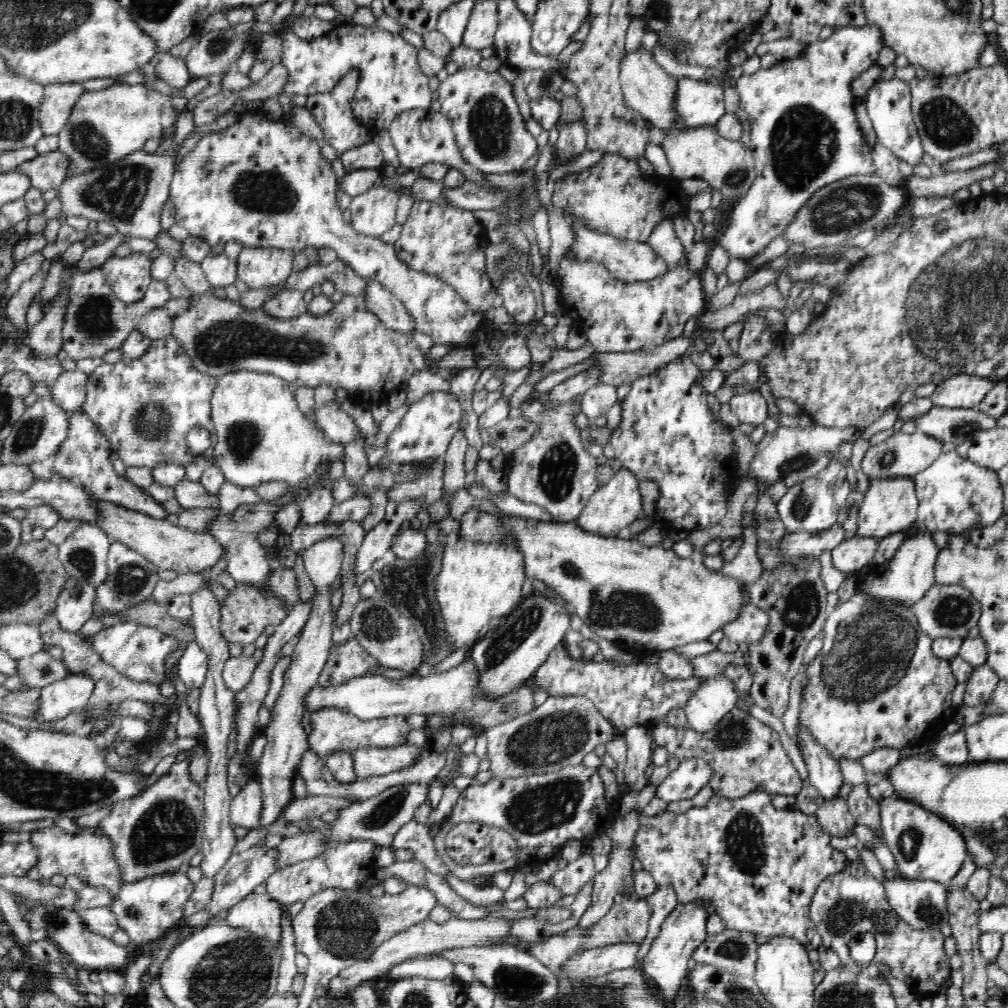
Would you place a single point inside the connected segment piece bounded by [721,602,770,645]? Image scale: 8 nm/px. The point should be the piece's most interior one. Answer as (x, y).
(752, 624)

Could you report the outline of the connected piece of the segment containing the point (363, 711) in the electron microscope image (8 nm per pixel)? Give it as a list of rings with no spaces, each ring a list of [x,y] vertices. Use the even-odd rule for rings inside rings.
[[[472,658],[455,667],[446,667],[444,672],[435,673],[433,670],[424,678],[413,673],[401,680],[387,680],[382,675],[359,677],[342,684],[341,686],[328,687],[326,689],[318,684],[307,696],[304,702],[304,710],[312,713],[321,708],[336,707],[340,711],[348,711],[354,717],[362,720],[370,720],[387,716],[410,714],[424,714],[444,712],[455,714],[461,718],[462,723],[470,725],[476,731],[483,731],[500,723],[510,722],[522,714],[528,714],[534,710],[535,684],[528,679],[514,688],[510,694],[489,700],[481,696],[479,688],[478,667],[474,665]]]

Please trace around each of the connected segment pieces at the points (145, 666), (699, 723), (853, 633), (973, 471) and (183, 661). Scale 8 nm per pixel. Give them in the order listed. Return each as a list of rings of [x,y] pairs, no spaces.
[[[136,622],[116,623],[89,638],[89,641],[102,660],[120,671],[123,676],[138,683],[150,682],[155,686],[160,686],[166,678],[166,656],[179,648],[179,641],[175,637]]]
[[[722,673],[717,675],[703,678],[703,685],[684,706],[687,722],[694,731],[705,733],[716,727],[739,700],[734,682]]]
[[[861,582],[852,598],[837,605],[827,617],[823,627],[825,633],[823,637],[824,652],[814,657],[807,667],[807,683],[803,686],[801,704],[799,706],[799,724],[810,733],[812,738],[815,738],[816,744],[821,744],[830,753],[830,756],[837,761],[842,760],[842,758],[861,760],[866,752],[878,748],[902,750],[902,748],[926,744],[939,731],[942,731],[947,724],[953,721],[957,708],[952,704],[952,692],[958,683],[954,673],[952,673],[952,669],[950,669],[950,659],[934,655],[931,647],[933,639],[921,631],[913,608],[907,608],[902,604],[895,604],[894,601],[890,600],[875,601],[874,598],[869,596],[868,592],[863,590],[864,587],[868,586]]]
[[[956,451],[941,452],[928,468],[913,476],[918,497],[917,520],[922,531],[946,531],[948,536],[983,527],[996,522],[1003,515],[1004,489],[998,473],[962,458]]]
[[[195,640],[188,643],[177,665],[178,675],[187,689],[200,691],[208,672],[208,655],[204,649]]]

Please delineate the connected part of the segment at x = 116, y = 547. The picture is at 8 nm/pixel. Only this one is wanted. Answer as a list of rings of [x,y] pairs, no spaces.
[[[116,541],[109,547],[107,564],[108,578],[102,586],[95,588],[95,598],[98,599],[98,605],[102,609],[106,609],[111,614],[120,613],[151,598],[155,584],[159,581],[158,566],[149,562],[142,554],[132,550],[126,544]]]

